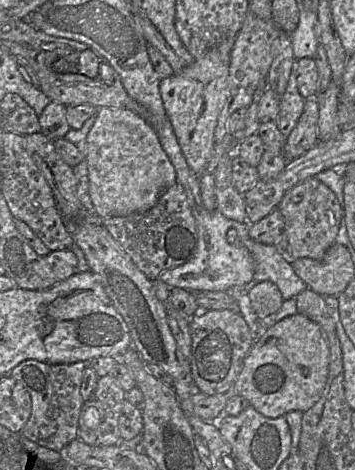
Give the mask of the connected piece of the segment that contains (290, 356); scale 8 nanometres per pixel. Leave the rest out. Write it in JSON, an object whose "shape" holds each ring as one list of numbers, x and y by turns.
{"shape":[[297,313,269,327,258,340,254,341,236,382,228,391,216,395,195,391,189,398,182,399,180,406,186,416,195,415,205,421,217,418,224,412,227,402,235,396,244,397,256,411,269,418,284,416,295,410,305,412,321,397,328,378,329,362,330,348,323,329,307,316]]}

